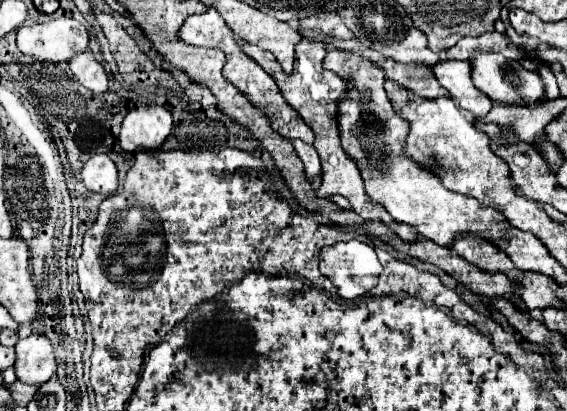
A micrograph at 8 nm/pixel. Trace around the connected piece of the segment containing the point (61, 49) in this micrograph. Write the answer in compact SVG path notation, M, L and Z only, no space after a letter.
M54 18L42 24L22 26L16 32L22 54L50 62L70 62L88 46L86 28L72 18Z

